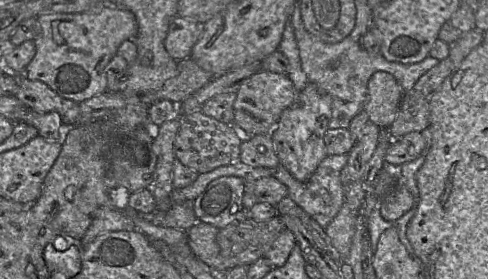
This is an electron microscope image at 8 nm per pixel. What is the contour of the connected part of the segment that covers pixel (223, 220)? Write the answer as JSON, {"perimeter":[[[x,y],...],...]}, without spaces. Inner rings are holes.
{"perimeter":[[[223,176],[211,181],[192,202],[198,220],[221,229],[244,219],[246,212],[242,198],[245,183],[236,176]]]}

